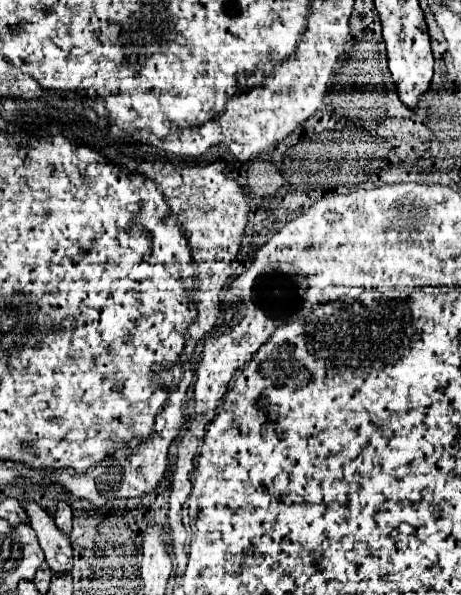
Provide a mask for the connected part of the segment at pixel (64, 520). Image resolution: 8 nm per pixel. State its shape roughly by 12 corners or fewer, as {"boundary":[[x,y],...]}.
{"boundary":[[58,503],[54,521],[64,533],[72,529],[72,509]]}

